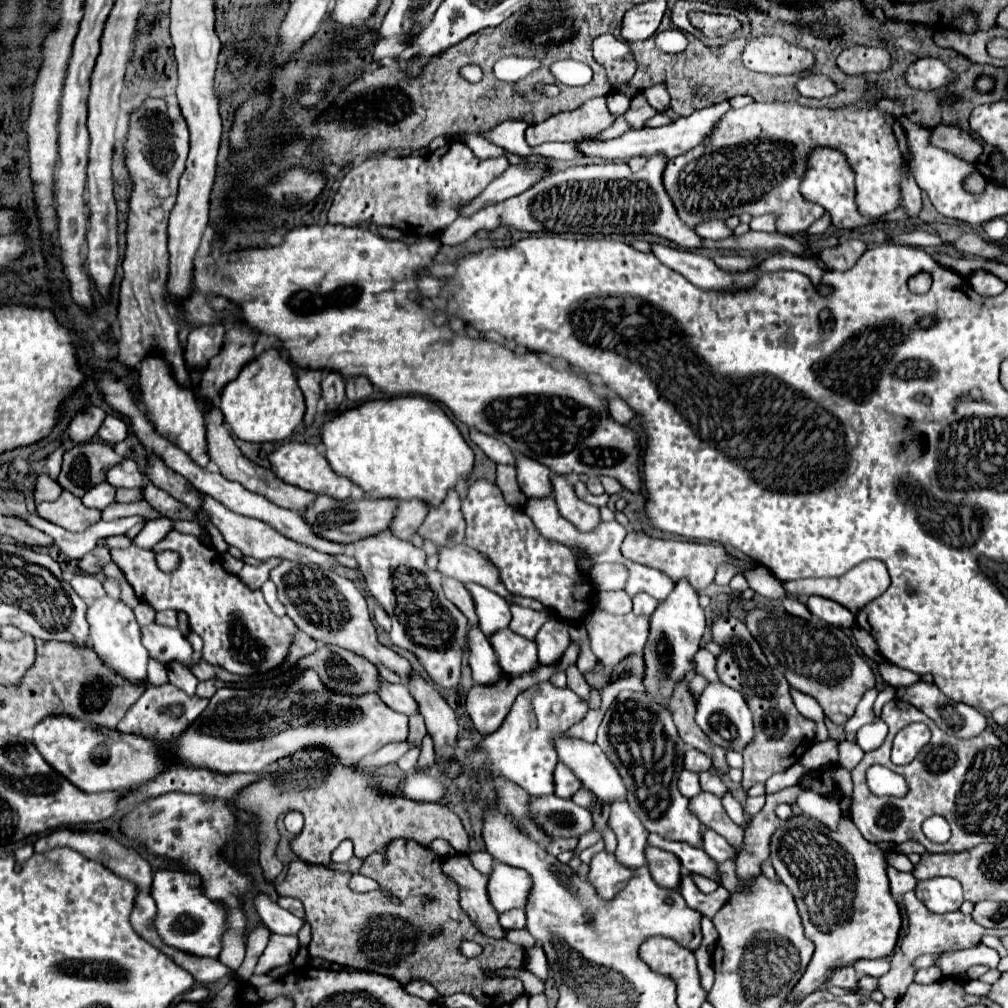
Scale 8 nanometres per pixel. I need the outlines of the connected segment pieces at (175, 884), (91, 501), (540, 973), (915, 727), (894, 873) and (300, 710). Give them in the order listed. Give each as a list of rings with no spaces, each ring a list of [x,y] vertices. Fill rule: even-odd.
[[[181,870],[155,872],[151,896],[157,904],[157,920],[153,920],[153,928],[157,928],[157,936],[171,948],[181,948],[181,952],[193,952],[195,956],[217,958],[227,914],[221,904],[211,902],[201,894],[199,884],[201,880],[197,876]]]
[[[101,482],[97,486],[93,486],[89,492],[85,492],[85,496],[81,498],[89,508],[97,508],[103,510],[105,506],[109,506],[115,500],[115,488],[107,482]]]
[[[535,946],[531,950],[527,950],[527,956],[525,956],[525,968],[535,974],[541,982],[547,982],[549,978],[549,968],[547,968],[547,958],[545,958],[545,952]]]
[[[916,722],[899,730],[891,750],[893,764],[909,764],[930,739],[931,731],[924,723]]]
[[[889,866],[887,874],[889,874],[889,882],[891,882],[891,894],[895,898],[901,898],[903,894],[915,890],[917,880],[909,872],[899,872],[899,870],[895,870],[895,868]]]
[[[313,670],[303,672],[289,686],[291,694],[279,690],[217,690],[201,718],[173,744],[173,756],[195,768],[233,774],[259,772],[305,746],[321,746],[333,750],[343,762],[357,762],[385,744],[407,738],[407,716],[393,712],[377,694],[361,698],[331,694]]]

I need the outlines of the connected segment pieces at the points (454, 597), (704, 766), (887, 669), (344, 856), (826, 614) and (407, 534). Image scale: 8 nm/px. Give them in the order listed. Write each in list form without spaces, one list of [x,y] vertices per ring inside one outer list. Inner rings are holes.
[[[443,578],[443,588],[445,588],[445,596],[449,596],[449,600],[467,616],[469,624],[475,628],[477,614],[475,614],[473,596],[469,596],[469,590],[465,590],[465,586],[453,578]]]
[[[687,748],[683,762],[685,762],[685,770],[691,770],[691,772],[703,772],[711,768],[711,758],[693,748]]]
[[[881,662],[879,664],[879,672],[881,672],[881,678],[893,686],[893,688],[899,688],[899,686],[909,686],[909,684],[915,684],[919,682],[921,678],[909,670],[901,670],[899,666],[893,666],[889,662]]]
[[[343,840],[333,851],[331,861],[347,862],[351,856],[353,856],[353,842],[351,842],[351,840]]]
[[[809,596],[807,608],[811,610],[811,614],[819,616],[827,624],[833,624],[833,626],[839,626],[839,628],[851,628],[855,624],[855,616],[845,606],[833,602],[829,598]]]
[[[409,500],[409,502],[401,502],[395,510],[395,516],[389,524],[389,532],[393,536],[397,536],[399,540],[411,540],[419,528],[419,524],[423,522],[425,514],[429,512],[427,504],[421,500]]]

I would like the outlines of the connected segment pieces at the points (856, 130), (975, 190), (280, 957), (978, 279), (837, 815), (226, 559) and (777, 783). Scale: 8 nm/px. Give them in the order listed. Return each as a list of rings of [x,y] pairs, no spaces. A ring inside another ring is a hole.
[[[861,100],[855,106],[829,110],[829,108],[807,108],[797,102],[781,102],[781,104],[749,104],[745,108],[731,108],[717,124],[717,132],[709,136],[701,148],[691,148],[689,152],[671,158],[663,172],[663,184],[677,208],[679,218],[689,226],[695,228],[707,220],[727,220],[731,216],[751,214],[763,216],[773,214],[777,218],[775,226],[781,234],[795,234],[807,230],[815,220],[819,220],[825,210],[821,206],[805,202],[799,194],[799,184],[807,172],[809,156],[817,148],[837,148],[845,154],[849,166],[855,172],[855,202],[857,210],[863,216],[879,218],[887,212],[897,210],[903,204],[901,180],[903,168],[909,166],[909,148],[905,140],[905,132],[901,130],[899,122],[891,114],[877,112],[873,102]]]
[[[973,172],[965,178],[965,190],[969,194],[981,194],[985,190],[985,178],[979,172]]]
[[[271,934],[269,944],[265,948],[265,952],[261,954],[255,974],[263,974],[269,972],[275,966],[283,966],[283,964],[291,964],[293,958],[297,956],[299,950],[299,942],[297,936],[281,936],[281,934]]]
[[[975,270],[973,276],[969,278],[969,284],[975,288],[975,292],[979,292],[983,296],[995,296],[1007,286],[1001,278],[997,278],[991,272],[985,272],[985,270]]]
[[[803,792],[799,796],[799,808],[811,818],[825,824],[829,830],[837,830],[841,822],[841,808],[837,800],[827,800],[815,792]]]
[[[230,553],[223,555],[223,568],[225,568],[226,572],[238,574],[243,566],[244,563],[232,556]]]
[[[797,762],[787,770],[774,774],[769,778],[769,780],[767,780],[767,782],[765,782],[765,784],[767,784],[767,794],[769,794],[769,792],[777,792],[777,790],[783,790],[783,788],[787,788],[787,786],[797,784],[797,782],[799,782],[799,778],[808,772],[808,769]]]

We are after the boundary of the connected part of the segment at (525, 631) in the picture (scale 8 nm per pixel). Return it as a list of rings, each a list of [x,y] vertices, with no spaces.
[[[511,606],[511,614],[513,614],[513,620],[511,620],[511,624],[509,624],[509,628],[515,632],[515,634],[519,634],[519,636],[523,636],[523,638],[527,638],[527,640],[533,640],[535,638],[535,634],[539,632],[539,628],[551,618],[551,616],[555,616],[551,610],[539,610],[539,612],[535,612],[535,610],[527,610],[527,608],[521,608],[521,606]]]

